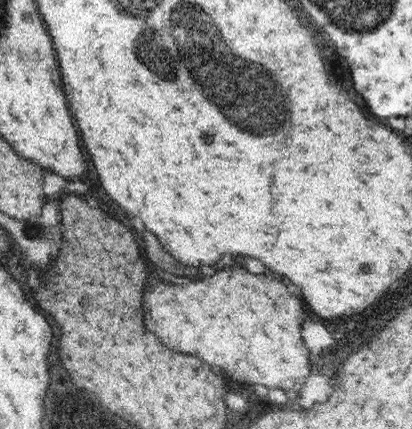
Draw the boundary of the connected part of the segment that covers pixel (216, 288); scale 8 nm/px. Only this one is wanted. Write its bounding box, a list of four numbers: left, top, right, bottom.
[144,266,311,390]

